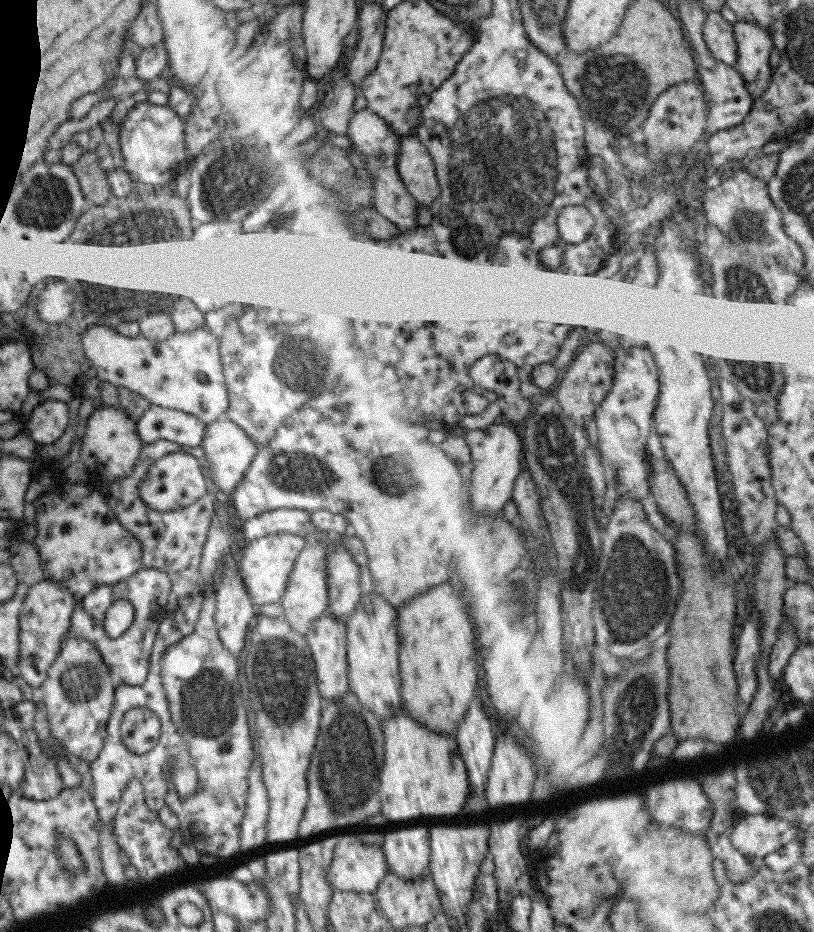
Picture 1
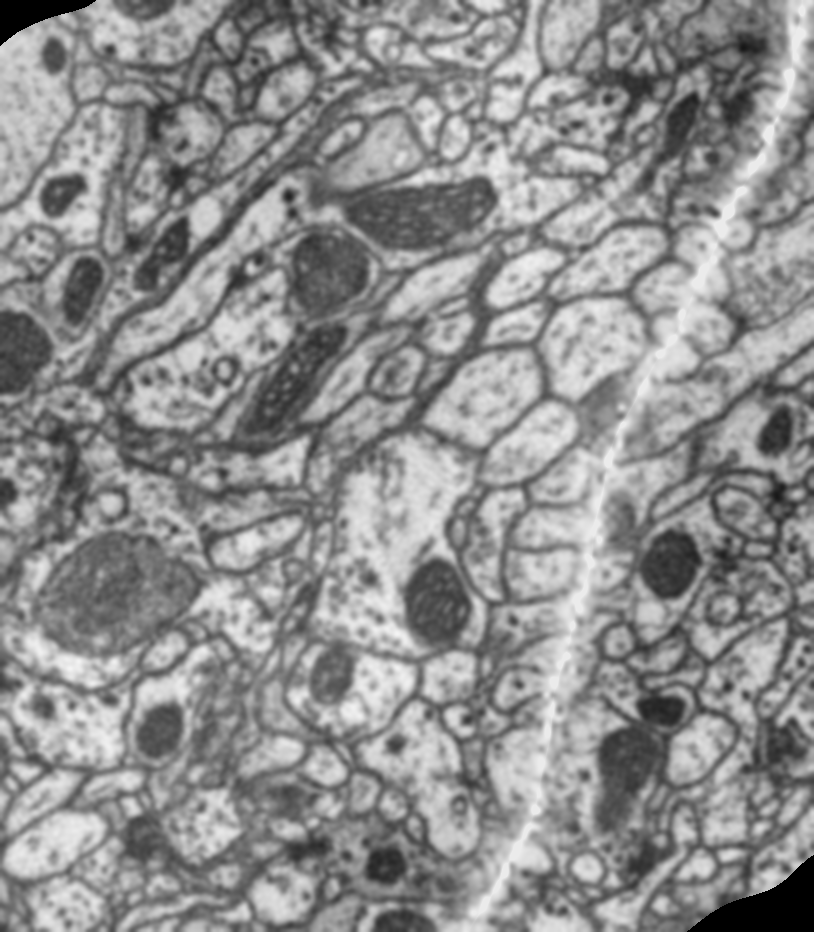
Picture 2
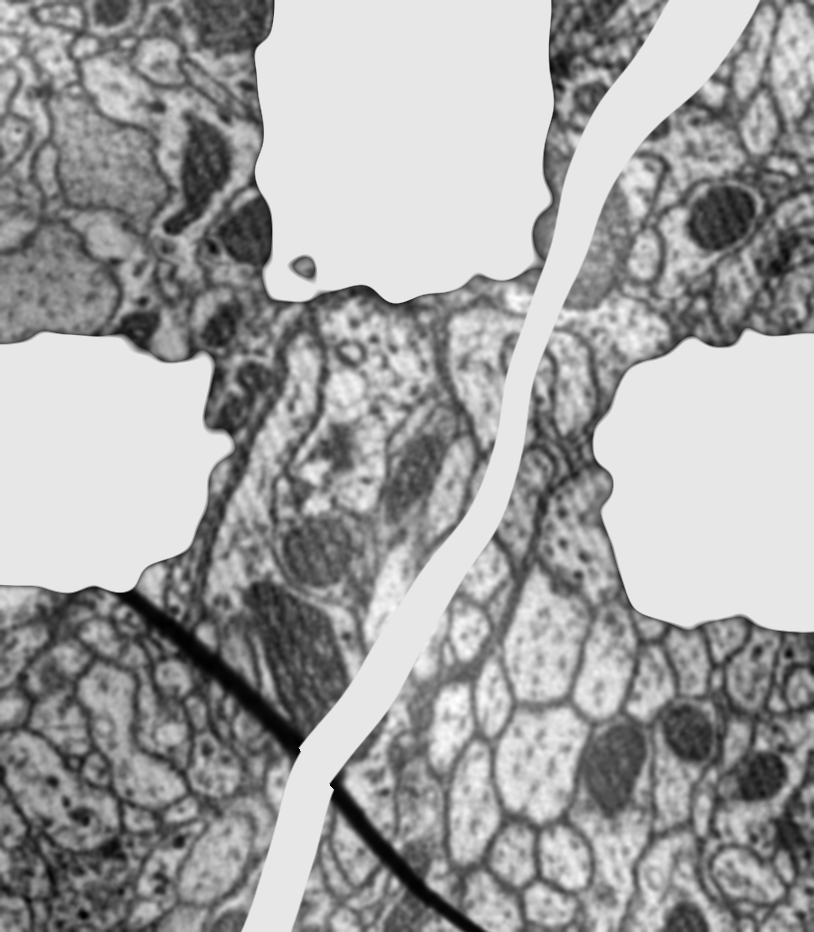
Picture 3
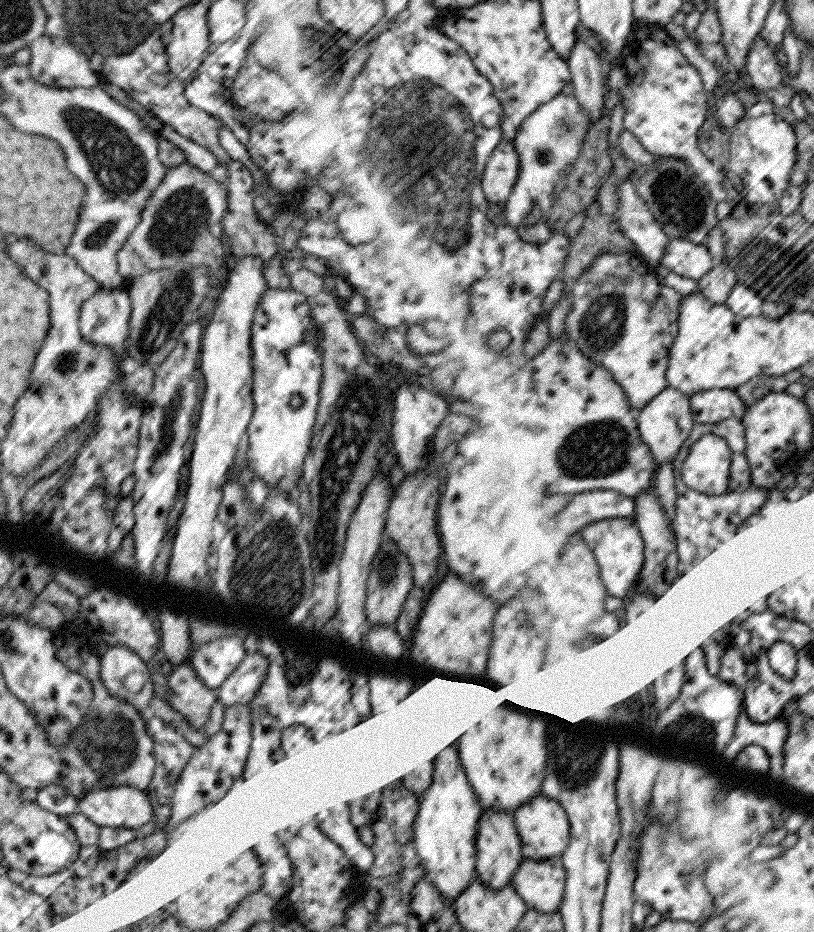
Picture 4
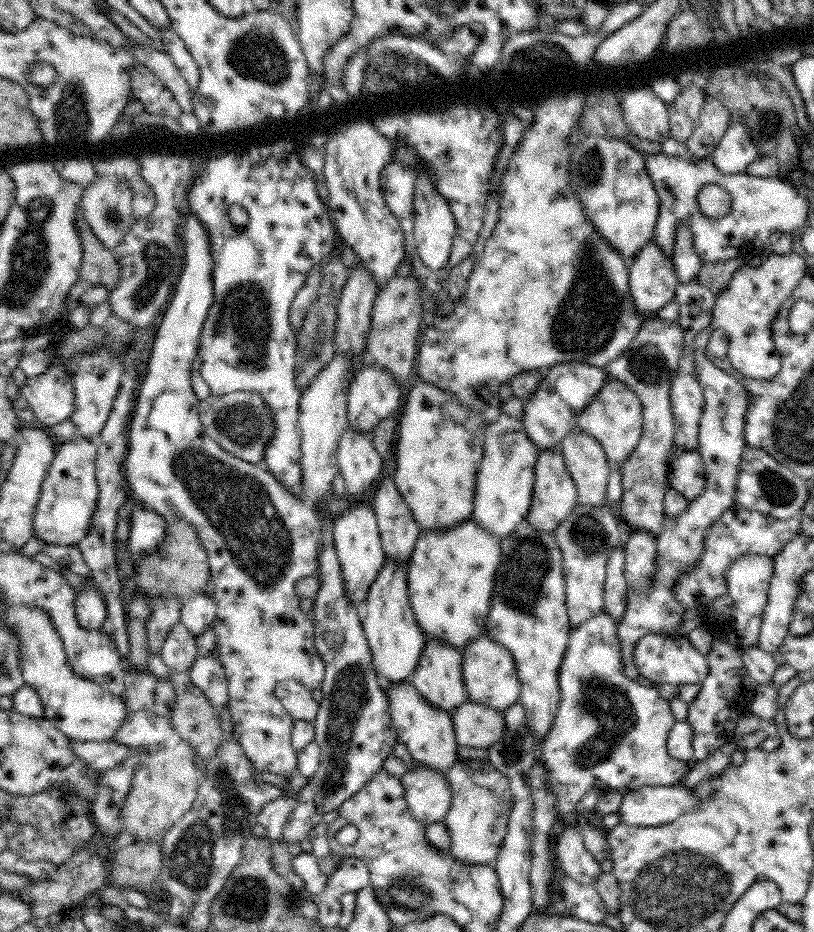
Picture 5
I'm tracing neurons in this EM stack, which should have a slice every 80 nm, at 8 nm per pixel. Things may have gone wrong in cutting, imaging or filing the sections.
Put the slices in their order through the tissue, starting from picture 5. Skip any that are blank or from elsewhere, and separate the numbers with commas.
5, 3, 2, 4, 1

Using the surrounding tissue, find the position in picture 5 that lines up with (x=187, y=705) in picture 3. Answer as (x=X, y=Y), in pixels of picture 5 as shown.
(x=109, y=630)

